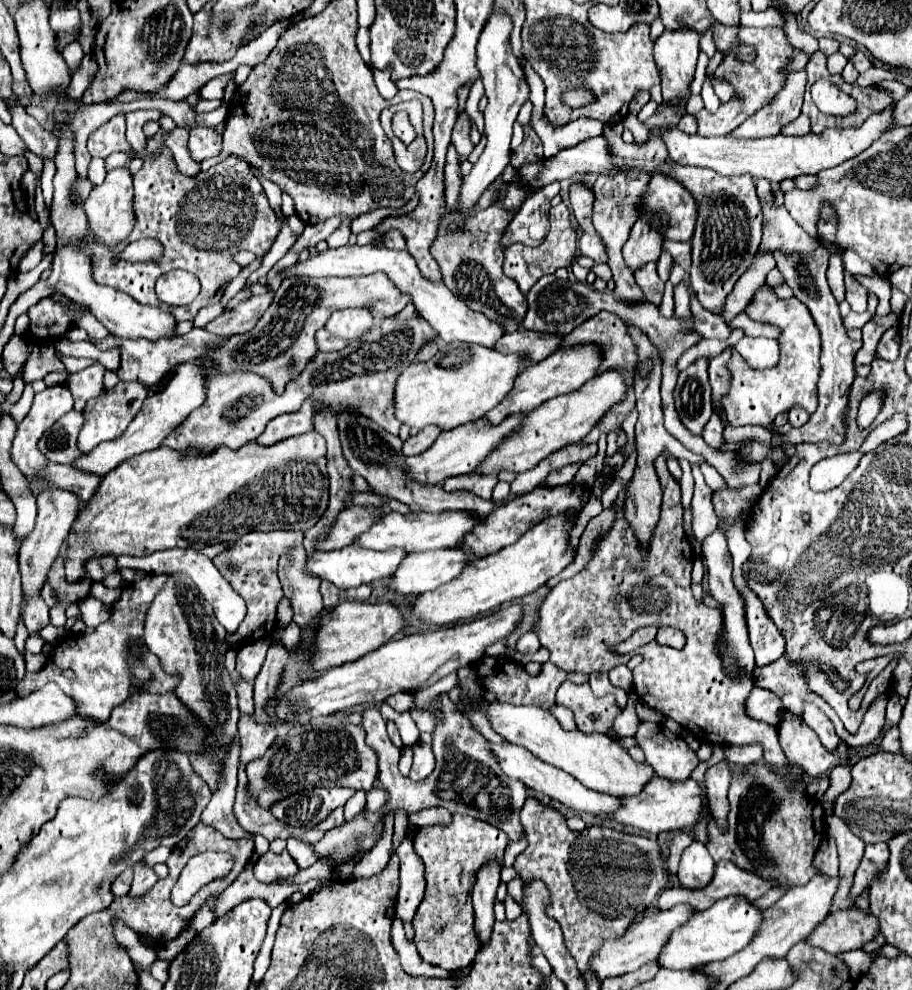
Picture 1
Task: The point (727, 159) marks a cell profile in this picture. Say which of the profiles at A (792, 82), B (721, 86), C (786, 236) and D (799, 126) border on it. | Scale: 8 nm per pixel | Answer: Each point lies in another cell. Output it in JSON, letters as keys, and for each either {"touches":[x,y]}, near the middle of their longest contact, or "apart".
{"A":{"touches":[754,137]},"B":"apart","C":{"touches":[764,178]},"D":{"touches":[795,135]}}

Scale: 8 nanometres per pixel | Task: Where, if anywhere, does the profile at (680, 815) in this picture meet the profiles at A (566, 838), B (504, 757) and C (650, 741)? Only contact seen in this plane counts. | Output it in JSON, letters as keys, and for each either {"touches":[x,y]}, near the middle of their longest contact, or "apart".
{"A":{"touches":[647,834]},"B":{"touches":[616,808]},"C":{"touches":[670,780]}}

